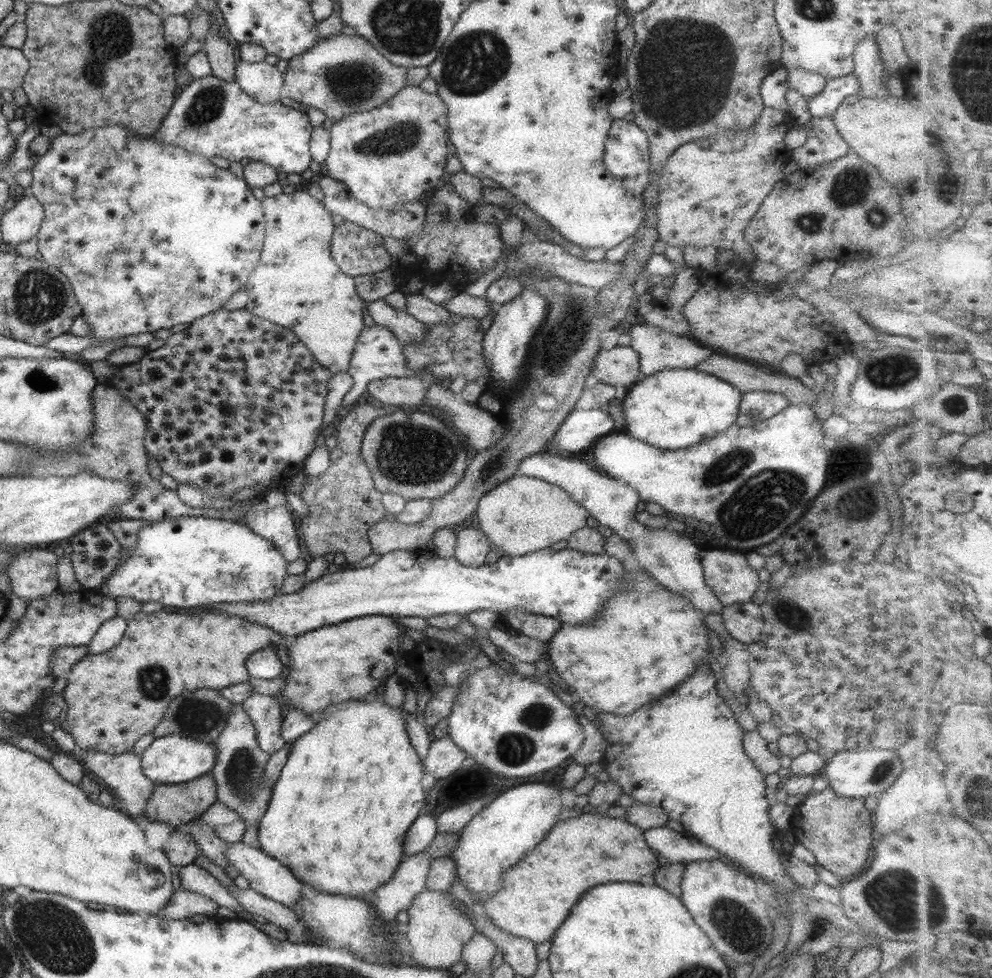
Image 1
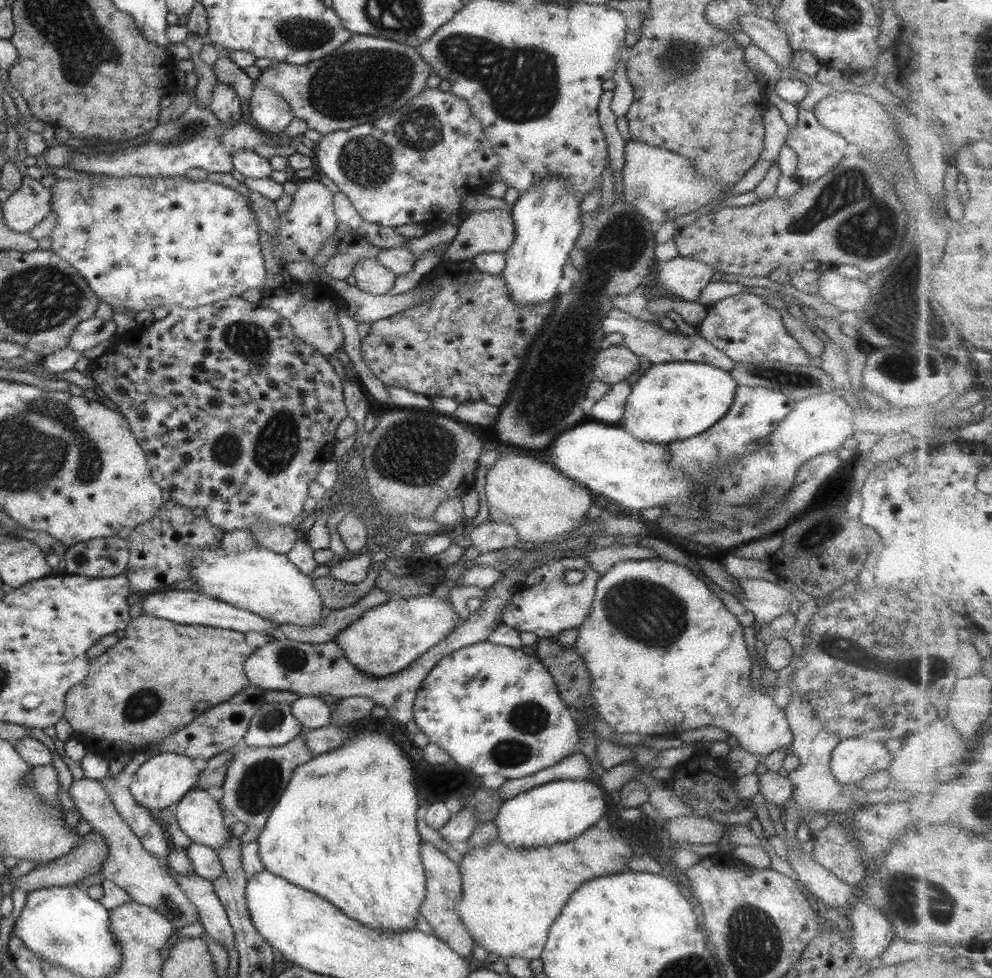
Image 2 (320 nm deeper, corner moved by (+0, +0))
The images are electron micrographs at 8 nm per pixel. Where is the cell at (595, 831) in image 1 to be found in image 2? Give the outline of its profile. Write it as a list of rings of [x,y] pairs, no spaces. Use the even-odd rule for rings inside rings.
[[[594,825],[573,842],[563,842],[549,848],[519,847],[519,850],[515,850],[515,847],[505,846],[497,841],[486,846],[473,847],[473,850],[461,856],[458,863],[462,893],[455,907],[459,921],[469,931],[476,946],[491,954],[497,954],[500,958],[516,956],[527,961],[539,958],[546,941],[547,928],[561,912],[561,906],[567,902],[569,894],[589,878],[615,874],[621,872],[621,868],[627,868],[626,864],[633,857],[633,851],[619,838],[621,837],[613,827],[609,832],[601,831]]]

